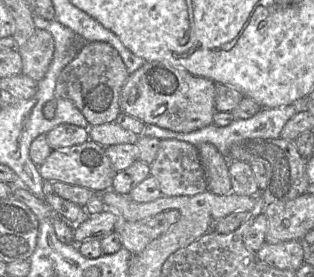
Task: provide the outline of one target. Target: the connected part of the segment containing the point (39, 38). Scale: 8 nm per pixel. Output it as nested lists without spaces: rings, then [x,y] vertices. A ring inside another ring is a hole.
[[[37,29],[27,43],[16,48],[22,58],[22,74],[39,82],[52,62],[55,42],[50,33]]]

